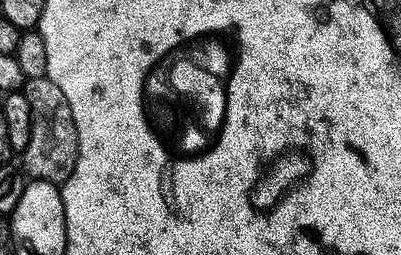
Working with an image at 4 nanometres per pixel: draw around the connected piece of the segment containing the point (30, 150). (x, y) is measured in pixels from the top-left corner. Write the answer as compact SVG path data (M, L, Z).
M48 76L26 80L23 88L27 103L31 103L31 143L27 143L27 151L23 154L23 172L26 178L61 187L75 175L75 167L79 163L79 131L75 127L75 115L71 115L71 103L67 103L67 95L55 87Z

